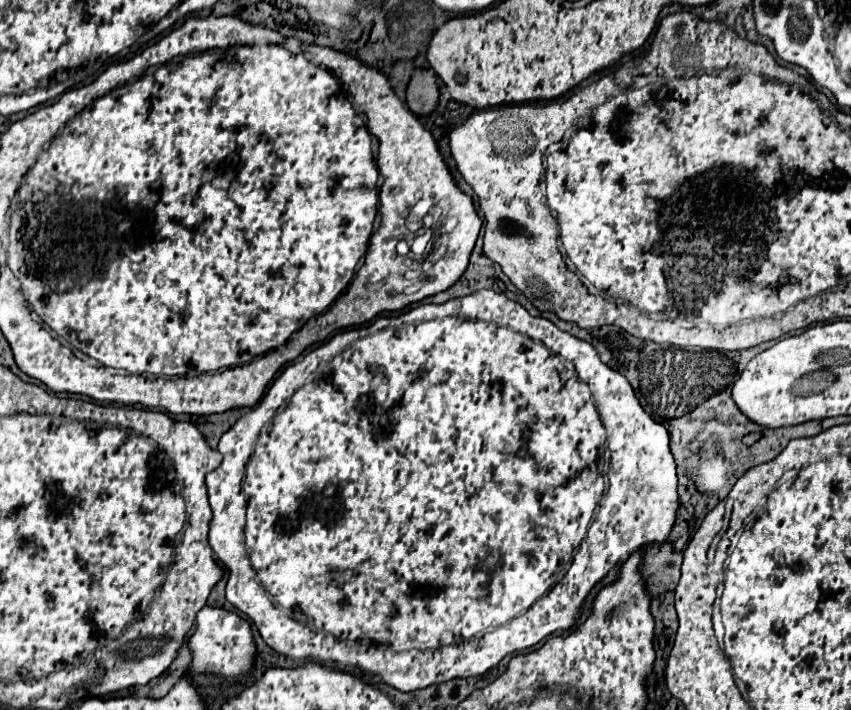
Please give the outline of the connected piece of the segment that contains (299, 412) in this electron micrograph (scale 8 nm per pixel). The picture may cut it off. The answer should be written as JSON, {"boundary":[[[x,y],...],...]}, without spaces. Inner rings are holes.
{"boundary":[[[479,290],[463,298],[453,298],[439,306],[421,304],[397,318],[377,318],[371,326],[353,328],[353,330],[335,334],[329,342],[309,352],[301,362],[289,364],[279,374],[279,378],[271,384],[267,394],[263,394],[263,398],[251,408],[251,412],[241,416],[233,424],[233,428],[229,428],[229,432],[221,436],[217,450],[223,454],[223,462],[219,468],[207,474],[207,494],[209,494],[209,506],[213,510],[209,544],[213,554],[225,564],[229,572],[227,600],[257,626],[265,644],[271,646],[275,652],[295,660],[317,660],[317,662],[333,662],[337,666],[359,666],[367,678],[381,678],[385,684],[403,692],[421,690],[431,684],[449,682],[453,678],[483,676],[487,670],[497,666],[507,654],[527,650],[551,634],[569,630],[581,616],[583,602],[589,596],[591,588],[597,582],[601,582],[621,558],[641,548],[647,548],[649,544],[663,544],[669,538],[669,532],[675,526],[677,508],[679,508],[677,470],[675,470],[677,466],[669,450],[669,434],[661,424],[657,424],[647,416],[627,378],[611,370],[607,364],[603,364],[597,350],[589,342],[559,330],[553,322],[545,318],[533,318],[521,304],[509,300],[503,294],[495,294],[493,290]],[[299,474],[303,484],[303,496],[301,496],[301,490],[295,492]],[[305,498],[309,498],[309,514],[305,514]]]}

